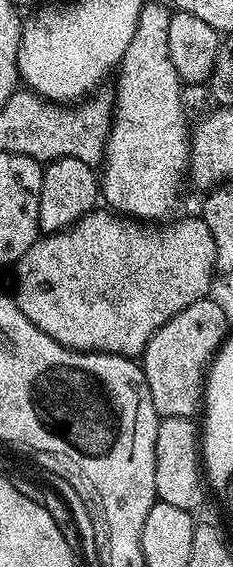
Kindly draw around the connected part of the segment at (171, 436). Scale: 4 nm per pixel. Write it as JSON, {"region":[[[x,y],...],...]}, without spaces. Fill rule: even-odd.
{"region":[[[169,417],[160,418],[157,429],[157,445],[155,446],[155,494],[158,502],[165,505],[177,505],[177,509],[198,512],[205,495],[204,468],[201,466],[201,427],[194,418]]]}

